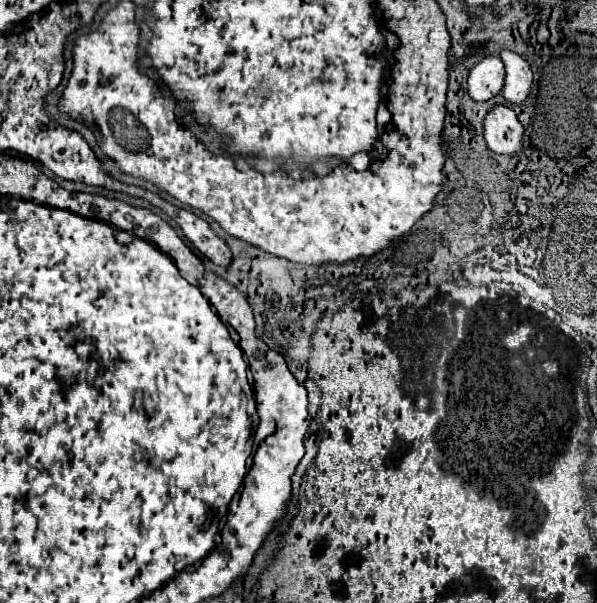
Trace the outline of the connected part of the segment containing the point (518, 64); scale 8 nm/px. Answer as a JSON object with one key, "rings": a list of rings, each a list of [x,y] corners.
{"rings":[[[501,50],[499,56],[505,64],[503,96],[509,102],[521,104],[529,96],[529,90],[533,86],[533,72],[529,68],[529,62],[511,50]]]}

